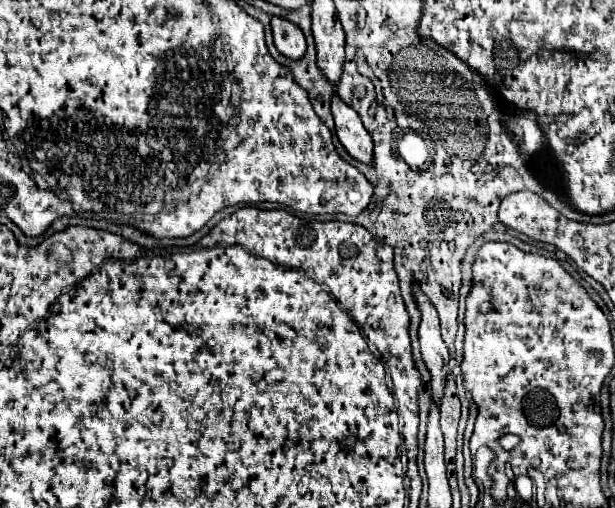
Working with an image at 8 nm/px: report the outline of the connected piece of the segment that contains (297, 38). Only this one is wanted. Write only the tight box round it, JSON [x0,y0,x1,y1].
[271,17,305,59]

